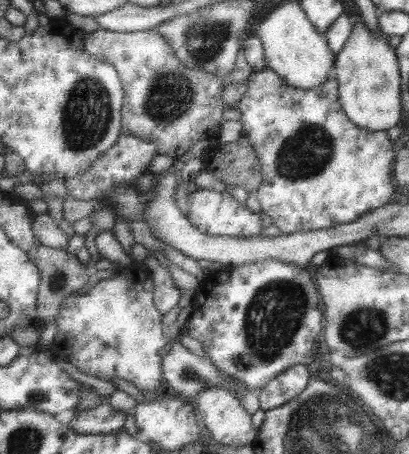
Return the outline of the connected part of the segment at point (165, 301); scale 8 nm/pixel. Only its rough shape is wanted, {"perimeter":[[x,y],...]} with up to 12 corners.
{"perimeter":[[148,254],[143,262],[153,282],[152,305],[164,315],[181,292],[170,273]]}

